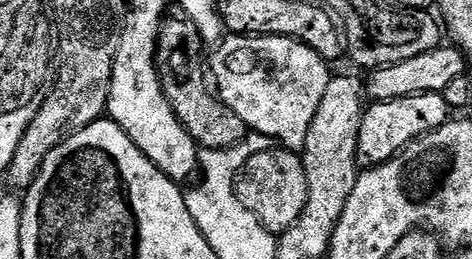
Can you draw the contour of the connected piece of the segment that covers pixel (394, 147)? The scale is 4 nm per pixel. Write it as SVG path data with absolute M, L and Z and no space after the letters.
M430 92L409 98L393 98L366 105L359 131L359 158L364 165L374 166L392 160L419 136L447 123L449 109L442 92Z

